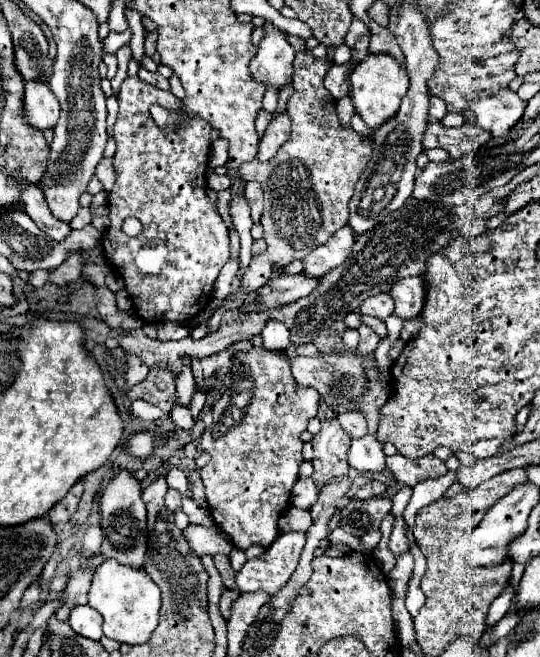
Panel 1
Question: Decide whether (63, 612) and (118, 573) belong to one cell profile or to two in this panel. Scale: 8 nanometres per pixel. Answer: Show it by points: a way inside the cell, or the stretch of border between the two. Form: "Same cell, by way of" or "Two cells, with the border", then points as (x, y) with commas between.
Two cells, with the border (87, 605), (87, 595), (96, 568), (98, 568), (100, 564), (103, 564), (107, 559)

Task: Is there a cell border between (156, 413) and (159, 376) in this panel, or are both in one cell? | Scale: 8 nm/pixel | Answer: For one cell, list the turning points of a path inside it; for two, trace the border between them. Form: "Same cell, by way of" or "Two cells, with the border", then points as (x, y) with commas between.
Two cells, with the border (131, 401), (142, 399), (146, 402), (149, 402), (150, 404), (154, 404), (154, 406), (163, 407)

